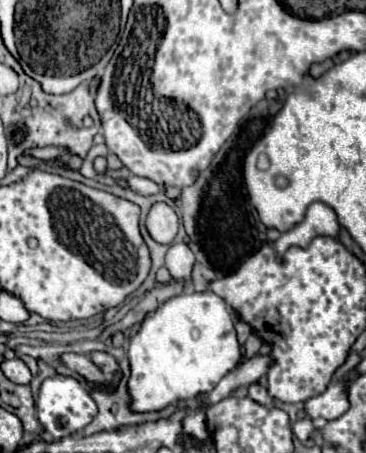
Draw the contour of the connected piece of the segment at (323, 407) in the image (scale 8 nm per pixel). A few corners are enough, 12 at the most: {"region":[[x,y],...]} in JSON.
{"region":[[331,384],[305,402],[313,420],[347,412],[347,384]]}

